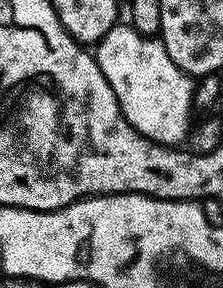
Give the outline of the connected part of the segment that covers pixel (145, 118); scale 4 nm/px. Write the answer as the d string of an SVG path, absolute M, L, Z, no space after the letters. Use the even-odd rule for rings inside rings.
M118 22L113 25L111 30L107 30L107 34L101 39L100 44L96 45L95 59L119 102L123 118L136 132L143 134L148 140L154 140L156 144L181 146L184 145L181 144L184 140L186 143L191 132L193 114L195 114L195 80L183 70L179 70L179 66L175 66L175 62L171 62L160 39L145 36L137 28L134 28L132 23Z

